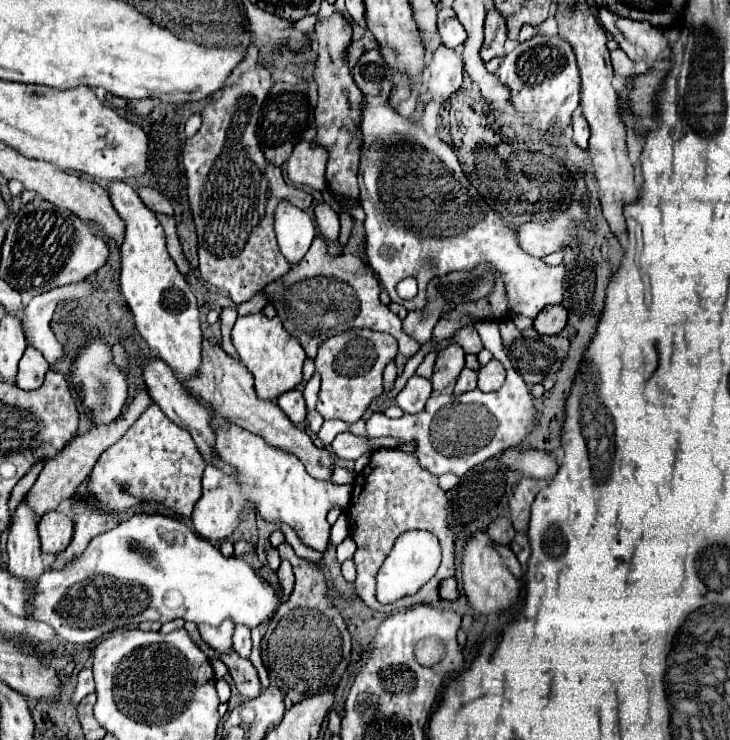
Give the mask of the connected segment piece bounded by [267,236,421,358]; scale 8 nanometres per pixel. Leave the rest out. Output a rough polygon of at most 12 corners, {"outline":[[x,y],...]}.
{"outline":[[315,236],[267,298],[307,358],[341,330],[421,344],[379,300],[373,270]]}

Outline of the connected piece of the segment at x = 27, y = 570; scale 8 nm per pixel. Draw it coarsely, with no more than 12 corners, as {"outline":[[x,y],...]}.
{"outline":[[21,502],[9,526],[9,574],[37,582],[45,566],[37,518]]}

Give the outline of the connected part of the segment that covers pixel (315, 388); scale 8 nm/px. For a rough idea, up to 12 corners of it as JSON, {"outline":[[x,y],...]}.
{"outline":[[317,374],[303,388],[309,410],[315,410],[319,396]]}

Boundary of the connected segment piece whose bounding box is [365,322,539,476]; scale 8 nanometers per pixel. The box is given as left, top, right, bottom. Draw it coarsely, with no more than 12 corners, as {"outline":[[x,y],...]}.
{"outline":[[497,322],[483,346],[506,370],[497,392],[439,394],[419,414],[367,422],[367,438],[417,442],[435,476],[463,476],[539,424]]}

